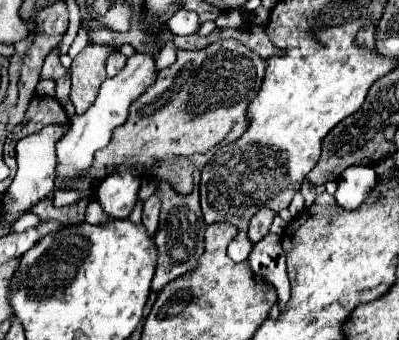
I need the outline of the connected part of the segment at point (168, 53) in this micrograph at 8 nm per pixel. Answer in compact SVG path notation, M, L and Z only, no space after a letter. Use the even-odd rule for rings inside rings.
M169 41L156 57L157 70L161 71L163 67L168 67L176 61L176 48L173 42Z

